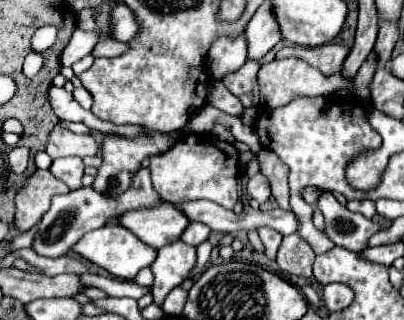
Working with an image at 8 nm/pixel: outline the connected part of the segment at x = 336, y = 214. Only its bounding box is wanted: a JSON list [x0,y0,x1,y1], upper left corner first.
[316,192,380,252]

